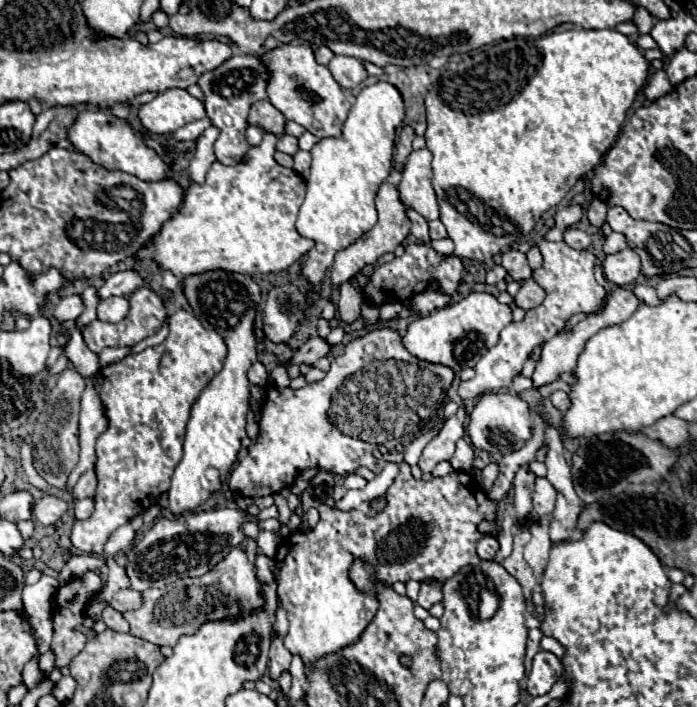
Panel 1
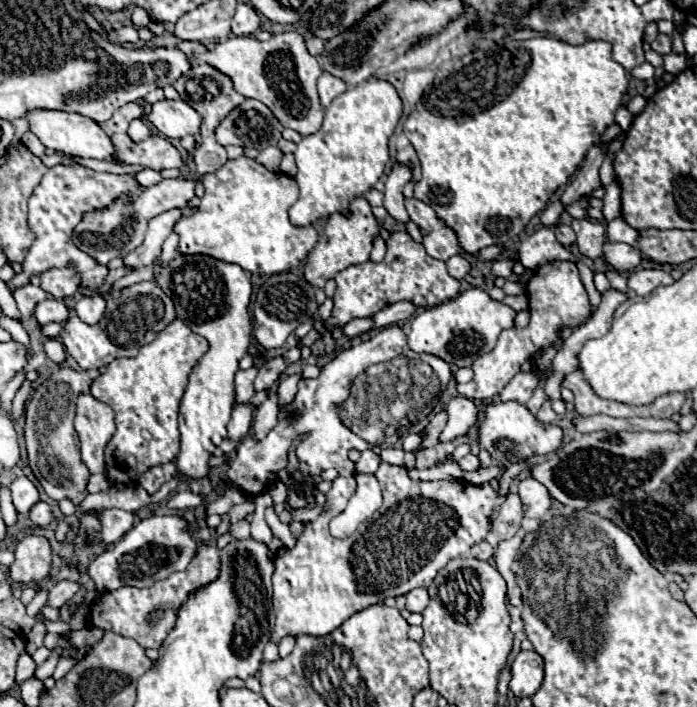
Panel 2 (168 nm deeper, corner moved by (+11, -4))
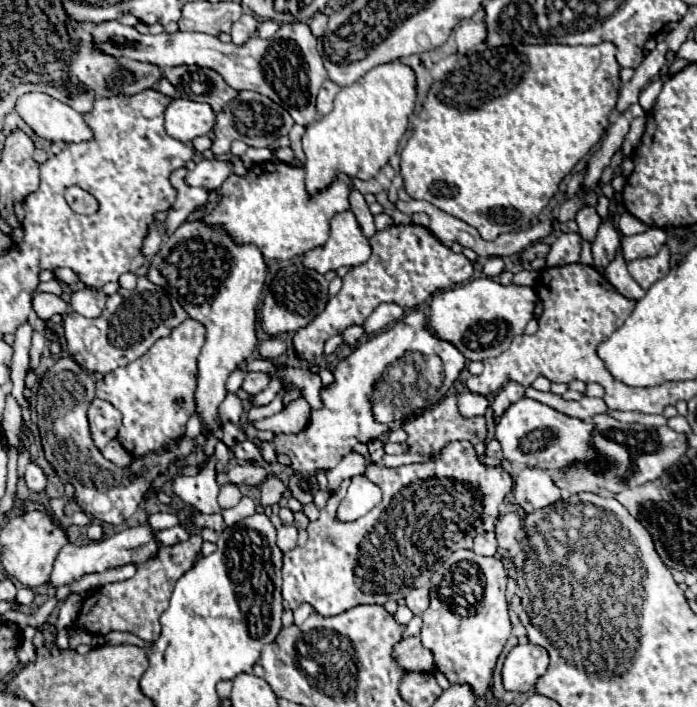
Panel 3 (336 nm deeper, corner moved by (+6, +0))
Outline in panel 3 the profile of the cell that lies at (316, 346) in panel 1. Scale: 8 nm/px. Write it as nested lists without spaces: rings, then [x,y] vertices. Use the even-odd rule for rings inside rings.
[[[248,372],[242,388],[244,388],[248,394],[254,396],[254,394],[266,390],[266,388],[268,388],[268,382],[270,382],[270,374],[266,374],[266,372]]]

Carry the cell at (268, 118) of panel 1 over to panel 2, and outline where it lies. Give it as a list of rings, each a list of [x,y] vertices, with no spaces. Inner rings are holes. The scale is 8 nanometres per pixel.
[[[245,98],[241,102],[241,106],[233,108],[225,118],[223,122],[217,126],[215,130],[215,138],[221,146],[243,146],[243,148],[255,148],[255,150],[265,150],[267,146],[275,146],[281,138],[281,132],[283,132],[283,126],[281,122],[273,116],[273,112],[259,100],[253,100],[253,98]]]

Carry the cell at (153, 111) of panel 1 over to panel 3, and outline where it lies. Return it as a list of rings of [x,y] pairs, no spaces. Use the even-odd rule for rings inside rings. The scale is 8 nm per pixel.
[[[176,98],[166,106],[166,132],[180,140],[190,142],[212,130],[216,116],[208,104]]]

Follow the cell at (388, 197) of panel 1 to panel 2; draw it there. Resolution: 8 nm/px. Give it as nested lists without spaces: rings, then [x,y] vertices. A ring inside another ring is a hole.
[[[355,198],[349,204],[349,214],[331,214],[325,226],[321,228],[321,236],[317,246],[309,252],[307,264],[305,264],[305,280],[313,284],[315,288],[323,288],[325,280],[333,278],[337,272],[353,266],[353,264],[363,264],[369,260],[371,246],[373,246],[373,236],[379,232],[379,222],[371,214],[371,206],[365,198]]]

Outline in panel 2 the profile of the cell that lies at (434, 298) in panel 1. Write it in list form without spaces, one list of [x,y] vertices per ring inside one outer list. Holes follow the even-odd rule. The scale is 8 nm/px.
[[[397,302],[397,304],[389,304],[385,306],[383,310],[379,310],[375,316],[373,316],[373,328],[379,330],[379,328],[385,328],[385,326],[391,326],[391,324],[399,324],[399,322],[405,322],[409,320],[413,314],[415,314],[415,304],[411,302]]]

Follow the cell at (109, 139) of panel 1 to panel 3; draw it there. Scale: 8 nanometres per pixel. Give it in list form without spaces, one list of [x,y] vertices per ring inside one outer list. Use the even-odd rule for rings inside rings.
[[[30,92],[18,100],[20,118],[42,138],[52,142],[84,142],[92,140],[94,132],[84,122],[84,116],[70,106],[50,98],[48,94]]]

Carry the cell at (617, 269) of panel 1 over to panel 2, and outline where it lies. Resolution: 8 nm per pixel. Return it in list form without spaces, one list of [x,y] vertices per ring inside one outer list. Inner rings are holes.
[[[605,242],[603,258],[621,274],[635,270],[641,264],[641,250],[637,246],[619,244],[619,242]]]

